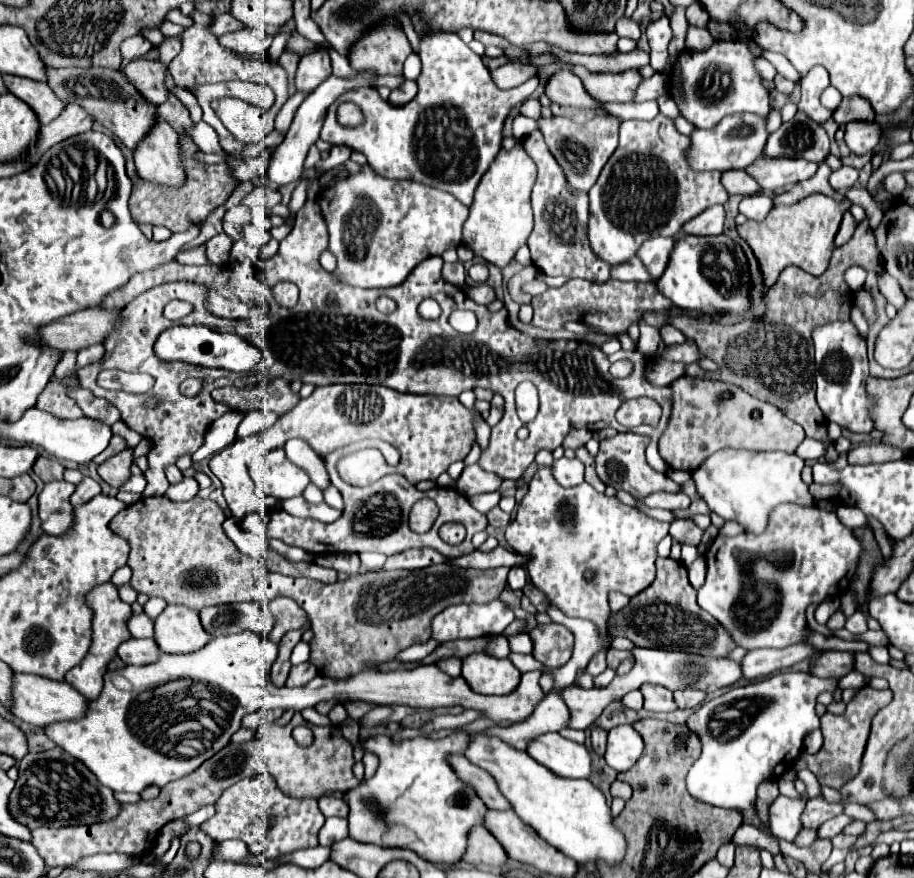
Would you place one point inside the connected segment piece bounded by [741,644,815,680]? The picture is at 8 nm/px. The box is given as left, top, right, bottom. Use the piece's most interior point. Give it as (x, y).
(758, 663)

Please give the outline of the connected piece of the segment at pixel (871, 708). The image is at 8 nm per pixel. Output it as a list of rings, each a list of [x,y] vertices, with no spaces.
[[[867,686],[847,704],[847,710],[841,716],[825,712],[821,716],[821,732],[823,732],[823,740],[825,740],[821,750],[813,756],[799,756],[799,760],[795,760],[795,768],[797,770],[809,768],[823,786],[841,790],[843,784],[847,780],[851,780],[853,776],[857,776],[857,772],[861,768],[861,758],[865,752],[865,744],[867,744],[869,726],[871,726],[873,716],[881,708],[885,708],[891,700],[893,700],[893,694],[889,688],[887,690],[873,690]]]

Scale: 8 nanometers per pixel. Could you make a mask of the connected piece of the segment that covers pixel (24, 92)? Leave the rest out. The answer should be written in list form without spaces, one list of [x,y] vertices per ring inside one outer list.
[[[3,74],[3,82],[11,94],[29,104],[29,108],[37,114],[39,124],[49,124],[65,108],[65,102],[61,102],[45,82],[7,74]]]

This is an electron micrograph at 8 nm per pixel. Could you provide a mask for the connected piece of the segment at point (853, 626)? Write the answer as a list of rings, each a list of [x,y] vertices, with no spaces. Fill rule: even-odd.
[[[855,610],[855,614],[847,620],[845,628],[851,634],[863,634],[863,632],[867,632],[867,618],[865,618],[865,614],[861,610]]]

